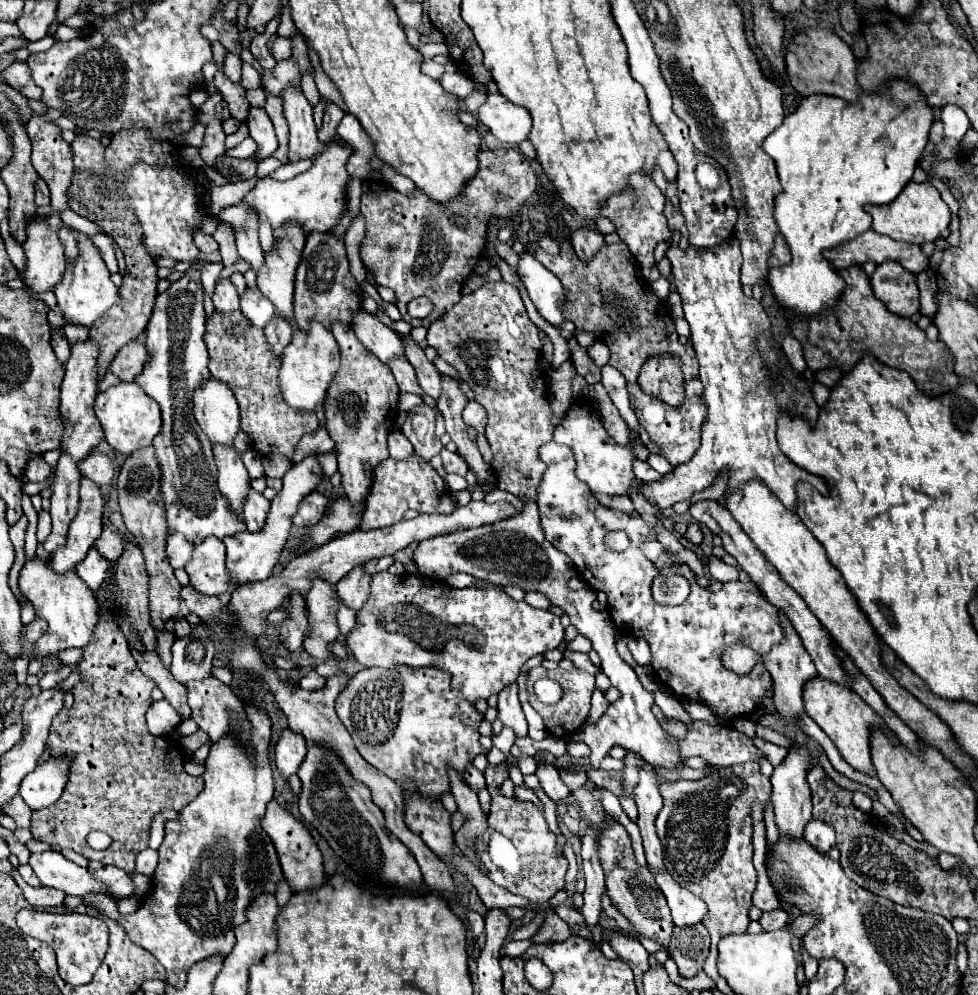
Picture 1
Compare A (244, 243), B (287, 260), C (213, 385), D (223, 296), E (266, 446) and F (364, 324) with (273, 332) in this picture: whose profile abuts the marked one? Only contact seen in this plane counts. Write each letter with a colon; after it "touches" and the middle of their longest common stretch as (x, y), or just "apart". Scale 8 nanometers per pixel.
A: apart
B: touches (284, 318)
C: apart
D: apart
E: touches (269, 345)
F: apart

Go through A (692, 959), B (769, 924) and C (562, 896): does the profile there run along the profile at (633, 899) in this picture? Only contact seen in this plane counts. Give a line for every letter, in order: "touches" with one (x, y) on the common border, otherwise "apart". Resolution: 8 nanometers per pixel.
A: touches (671, 936)
B: apart
C: apart

